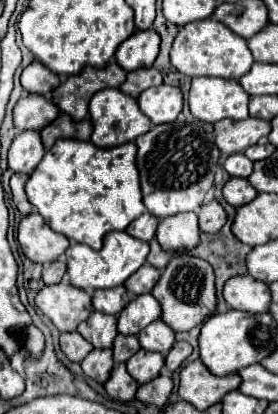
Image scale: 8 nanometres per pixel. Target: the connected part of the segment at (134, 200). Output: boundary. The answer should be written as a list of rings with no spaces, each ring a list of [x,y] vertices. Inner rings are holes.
[[[58,139],[26,183],[28,201],[54,231],[98,251],[106,233],[124,231],[146,211],[136,169],[136,151],[134,143],[98,149],[88,141]]]

